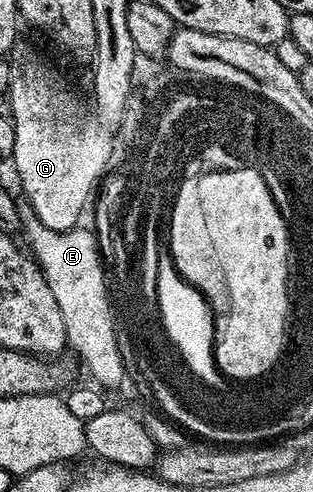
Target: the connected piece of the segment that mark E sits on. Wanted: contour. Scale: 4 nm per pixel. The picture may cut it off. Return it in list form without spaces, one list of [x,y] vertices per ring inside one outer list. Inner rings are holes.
[[[30,206],[20,207],[19,219],[22,231],[27,231],[27,240],[31,243],[30,255],[39,265],[39,269],[43,271],[43,277],[49,290],[53,290],[53,298],[57,298],[57,310],[61,310],[61,318],[65,318],[65,334],[70,349],[74,349],[79,355],[80,360],[87,367],[88,374],[92,376],[90,379],[96,385],[102,386],[104,389],[117,387],[122,380],[125,380],[125,373],[121,350],[118,349],[118,339],[114,337],[117,321],[115,321],[114,314],[111,313],[111,300],[107,297],[106,286],[107,282],[109,286],[109,276],[98,266],[98,260],[95,260],[95,251],[99,249],[96,233],[90,227],[83,228],[84,226],[76,226],[69,229],[68,232],[49,230],[35,216],[35,212]]]

